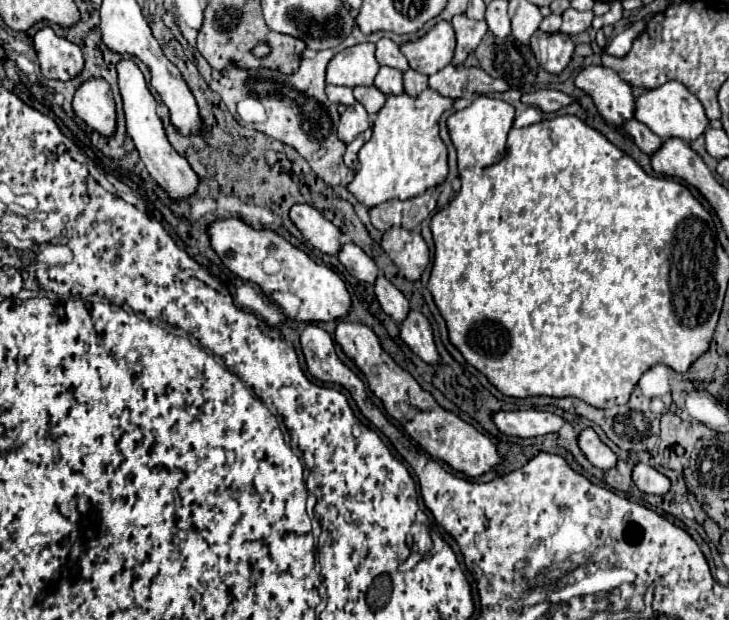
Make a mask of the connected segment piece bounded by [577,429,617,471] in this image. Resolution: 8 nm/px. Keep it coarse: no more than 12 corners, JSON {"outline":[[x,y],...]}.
{"outline":[[583,429],[577,445],[597,469],[617,465],[617,455],[597,437]]}

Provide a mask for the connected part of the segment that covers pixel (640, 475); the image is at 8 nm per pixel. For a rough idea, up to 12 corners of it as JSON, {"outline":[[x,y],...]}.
{"outline":[[633,467],[635,487],[643,493],[665,495],[669,479],[655,467]]}

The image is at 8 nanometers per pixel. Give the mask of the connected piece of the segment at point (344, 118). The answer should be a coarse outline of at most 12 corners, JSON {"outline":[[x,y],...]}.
{"outline":[[361,103],[347,107],[339,123],[339,139],[351,143],[369,129]]}

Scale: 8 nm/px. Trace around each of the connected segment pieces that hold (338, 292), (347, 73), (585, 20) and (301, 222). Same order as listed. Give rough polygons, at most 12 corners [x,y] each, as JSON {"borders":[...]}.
{"borders":[[[241,219],[207,235],[223,265],[265,295],[301,299],[297,321],[347,315],[343,279],[285,237]],[[375,45],[343,49],[327,67],[327,83],[373,85]],[[567,9],[561,33],[577,35],[591,27],[593,11]],[[293,205],[289,217],[321,253],[337,255],[341,231],[315,207]]]}

